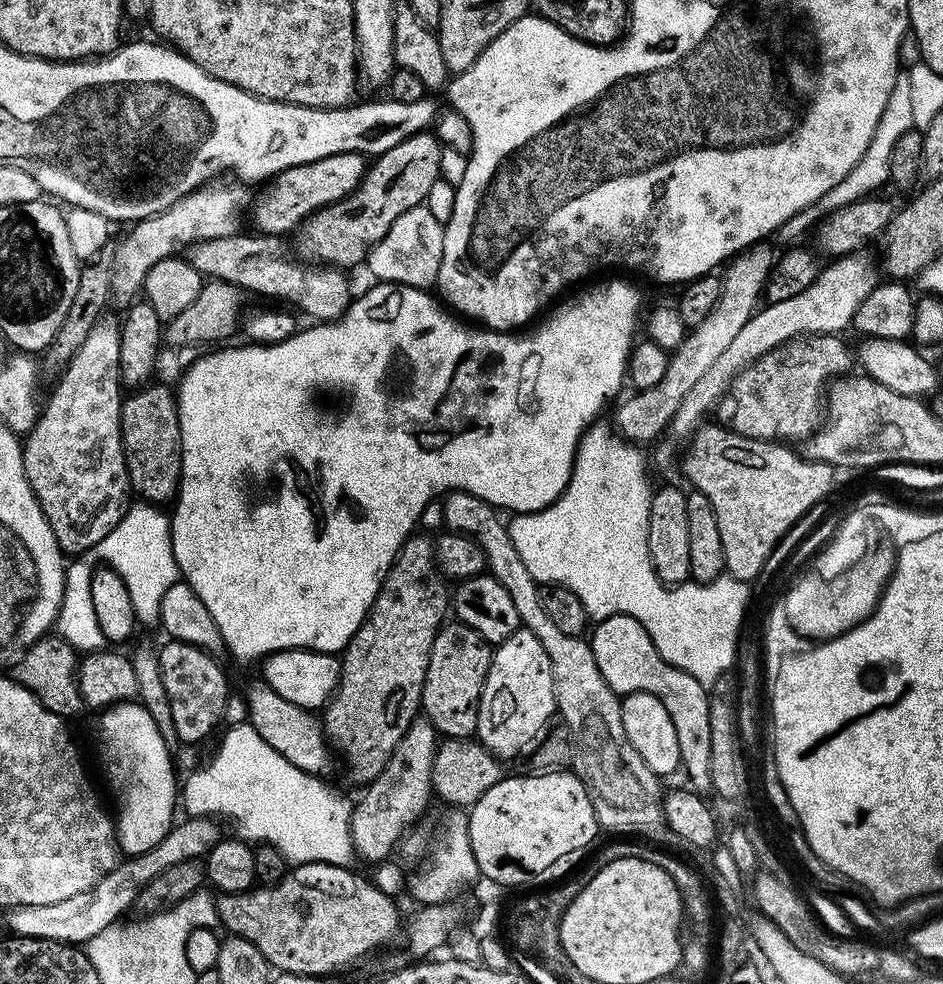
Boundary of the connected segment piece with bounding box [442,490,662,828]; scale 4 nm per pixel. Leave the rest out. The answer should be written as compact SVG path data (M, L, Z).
M453 490L443 497L442 511L444 514L443 527L449 532L457 532L469 536L482 550L487 571L506 589L514 607L518 610L521 625L542 642L542 650L546 650L546 658L550 658L550 670L554 678L554 694L556 695L556 710L563 727L568 729L572 737L571 771L584 783L586 790L592 795L596 806L596 819L608 828L652 828L662 820L662 791L660 792L661 777L656 776L642 762L642 754L630 746L630 738L626 738L626 730L622 730L621 697L607 685L606 678L594 660L594 652L589 641L584 636L567 636L558 630L554 618L546 614L541 585L526 570L522 558L518 558L518 550L514 550L514 542L508 533L508 524L500 521L501 513L486 501L468 492Z

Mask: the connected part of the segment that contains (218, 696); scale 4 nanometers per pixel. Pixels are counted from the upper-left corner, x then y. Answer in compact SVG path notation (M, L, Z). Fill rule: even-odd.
M168 640L165 645L159 649L160 677L166 686L166 698L170 698L174 730L178 730L181 745L196 744L222 724L230 695L228 676L221 661L198 646L177 640Z

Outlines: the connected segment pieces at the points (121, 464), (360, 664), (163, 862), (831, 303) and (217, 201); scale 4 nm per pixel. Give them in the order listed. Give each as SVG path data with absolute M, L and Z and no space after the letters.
M101 318L96 321L96 325L90 334L86 337L86 342L82 342L82 346L78 346L78 350L74 354L74 358L68 361L63 369L64 377L56 384L56 389L52 392L48 404L41 411L36 425L32 427L32 431L23 437L22 447L24 449L24 469L26 470L26 478L30 482L32 492L36 495L36 501L40 504L40 509L44 511L44 517L48 520L50 530L54 534L54 538L58 542L60 551L69 557L76 558L81 554L88 554L100 544L106 534L110 534L110 530L114 530L114 526L118 526L118 522L122 522L122 518L128 513L130 507L130 485L128 482L128 471L126 470L126 462L124 461L124 447L122 446L122 438L120 437L120 405L122 403L122 385L120 383L120 359L118 358L118 346L120 345L120 326L114 319L107 320Z
M420 535L409 536L401 546L390 570L384 575L368 616L342 650L340 684L322 712L324 734L329 745L339 755L340 752L344 755L348 763L348 776L359 786L371 784L378 774L382 774L386 762L390 762L394 754L394 746L398 746L402 734L406 734L408 727L417 719L421 711L426 666L430 662L430 646L434 646L434 638L445 623L444 615L450 612L450 592L444 589L446 580L438 571L433 541Z
M193 816L173 823L172 829L150 850L137 856L121 859L90 890L62 898L62 902L50 902L50 906L18 906L3 913L7 931L14 936L29 936L39 940L57 940L63 944L87 945L88 941L102 934L110 925L117 923L127 908L136 903L136 895L143 890L162 870L178 866L178 862L207 857L208 851L222 839L222 832L210 816Z
M862 255L841 256L828 262L830 264L825 263L818 278L814 278L814 282L806 286L806 290L782 302L765 303L753 312L746 326L738 330L738 335L732 339L730 346L726 346L726 351L715 360L714 366L710 366L710 370L706 370L706 374L702 374L702 378L694 382L694 390L690 390L686 398L682 398L682 404L678 406L670 423L670 436L672 432L674 439L687 441L692 433L705 423L704 415L711 408L713 411L724 399L733 376L753 364L758 357L805 335L835 335L841 333L842 329L847 329L862 300L878 285L871 262Z
M213 178L186 194L186 198L174 202L174 206L145 220L135 221L129 227L132 229L124 241L114 248L114 274L110 278L111 303L117 304L120 310L127 309L143 293L146 274L150 274L150 269L167 256L177 255L187 249L189 244L237 235L241 231L240 219L243 216L245 219L254 200L248 188L247 183L236 178Z

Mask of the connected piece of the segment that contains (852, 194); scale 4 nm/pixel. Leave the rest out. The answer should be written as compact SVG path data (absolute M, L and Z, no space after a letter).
M897 71L894 89L891 90L890 99L879 119L878 128L874 132L874 138L867 147L866 154L859 160L858 165L842 180L833 190L828 191L815 204L815 211L822 213L822 216L830 214L832 211L850 205L856 200L860 200L872 193L875 193L887 179L891 177L890 153L894 148L894 143L902 134L911 131L911 112L909 110L909 76L907 71Z

